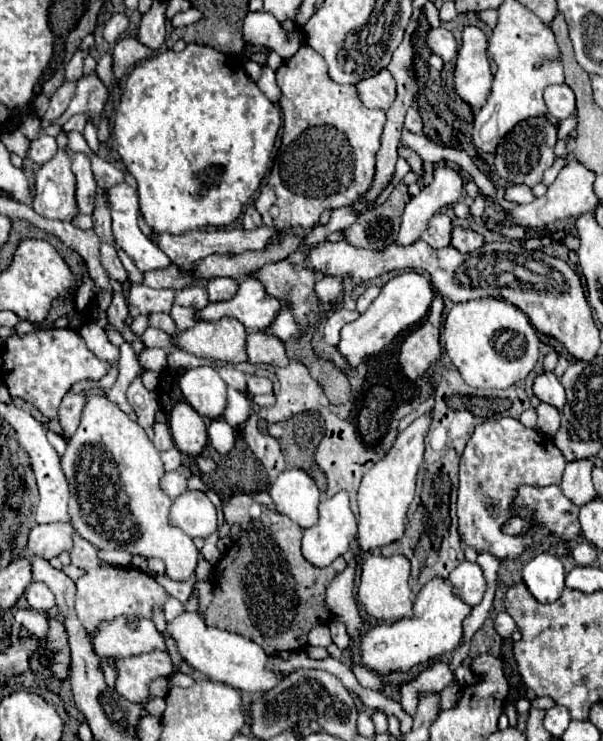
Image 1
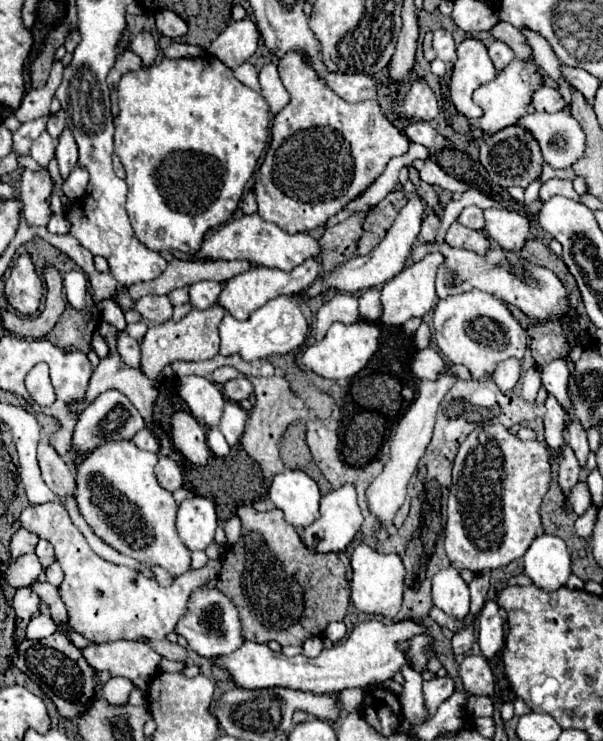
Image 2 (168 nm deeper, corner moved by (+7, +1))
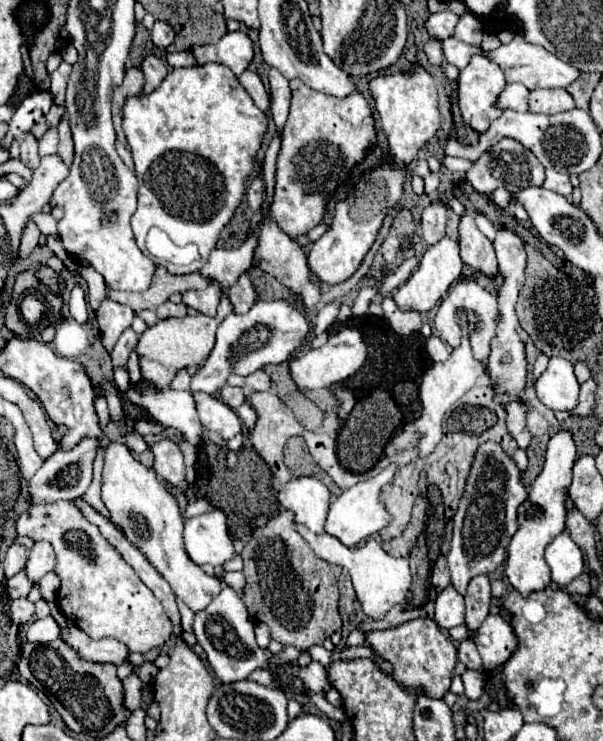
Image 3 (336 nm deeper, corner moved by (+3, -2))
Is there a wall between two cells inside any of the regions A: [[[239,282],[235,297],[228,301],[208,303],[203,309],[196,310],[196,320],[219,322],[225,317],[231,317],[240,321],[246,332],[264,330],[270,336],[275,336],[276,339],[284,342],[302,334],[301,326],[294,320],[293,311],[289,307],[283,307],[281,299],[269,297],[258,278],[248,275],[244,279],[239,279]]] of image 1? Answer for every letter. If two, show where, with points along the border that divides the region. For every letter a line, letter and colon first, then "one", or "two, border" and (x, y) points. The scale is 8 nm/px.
A: two, border (283, 307), (271, 319), (266, 330)

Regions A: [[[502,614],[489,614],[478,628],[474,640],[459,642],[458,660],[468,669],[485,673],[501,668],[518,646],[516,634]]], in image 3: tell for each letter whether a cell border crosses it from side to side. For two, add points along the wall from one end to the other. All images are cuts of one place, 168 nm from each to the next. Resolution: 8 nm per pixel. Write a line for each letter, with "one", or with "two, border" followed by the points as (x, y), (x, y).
A: two, border (473, 640), (479, 656), (485, 671)

